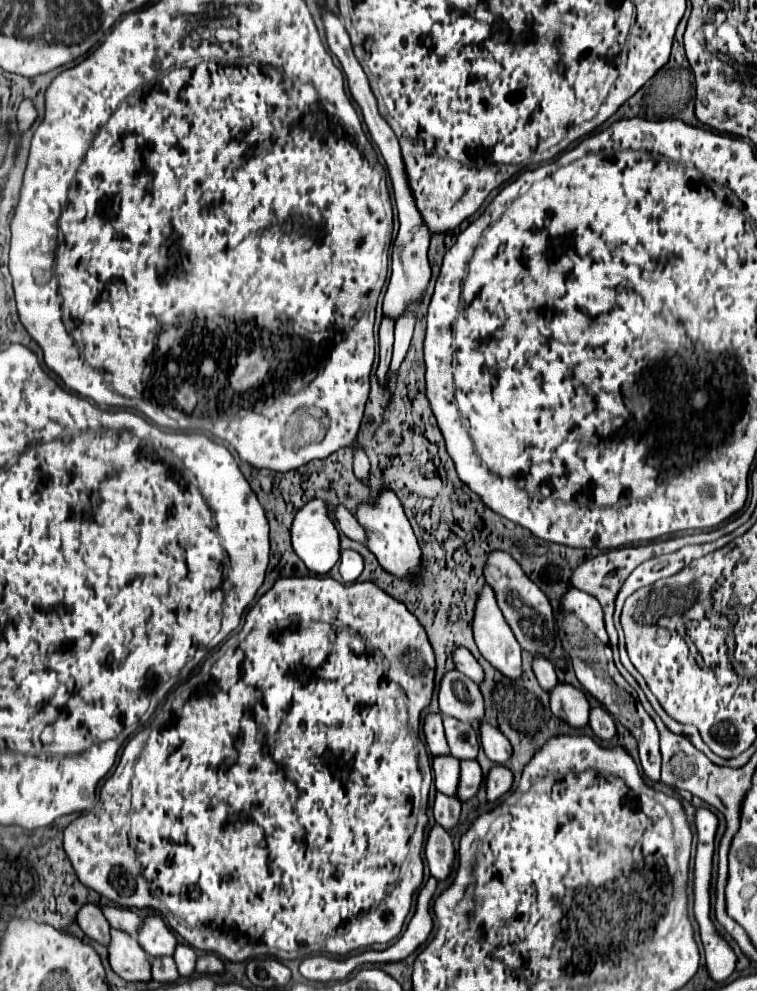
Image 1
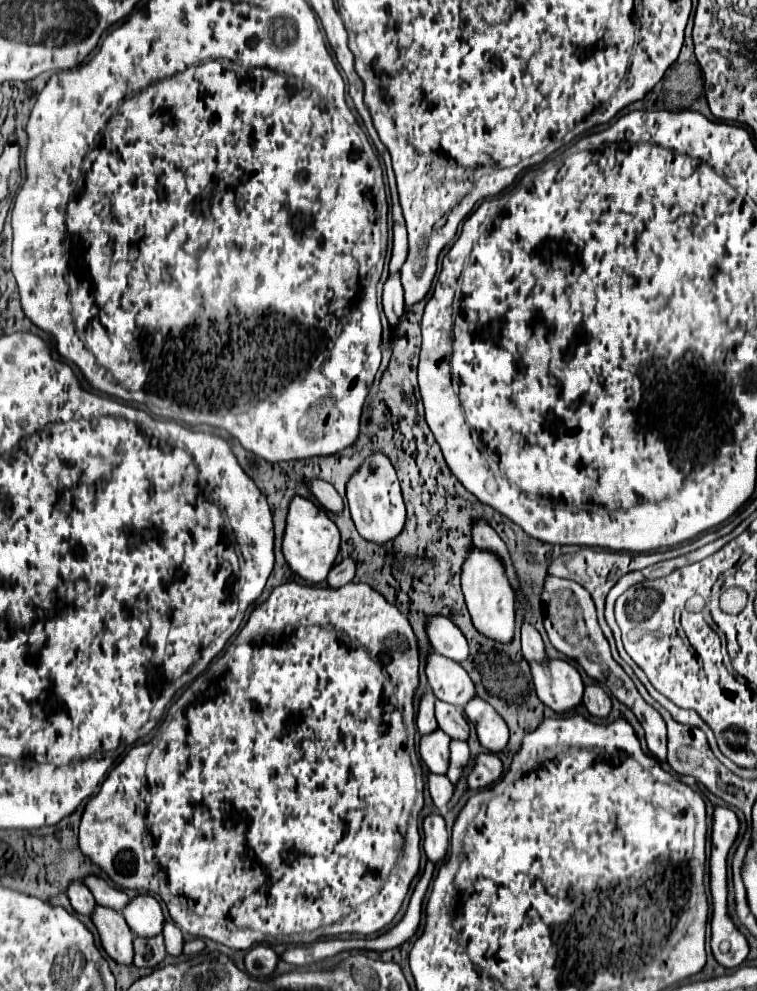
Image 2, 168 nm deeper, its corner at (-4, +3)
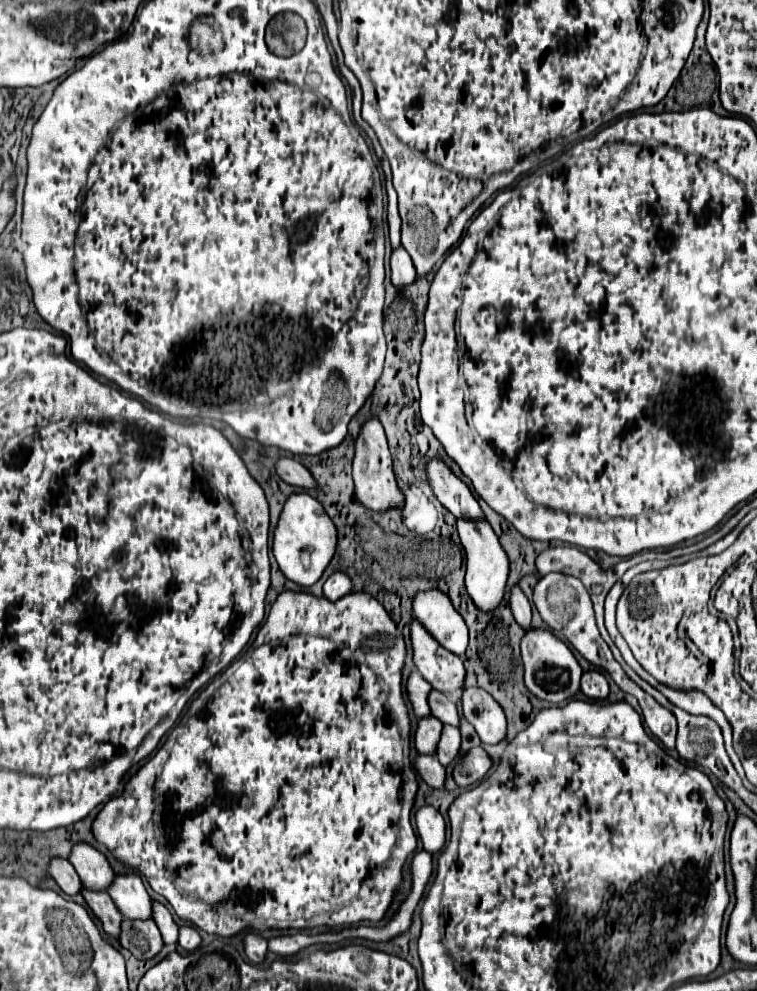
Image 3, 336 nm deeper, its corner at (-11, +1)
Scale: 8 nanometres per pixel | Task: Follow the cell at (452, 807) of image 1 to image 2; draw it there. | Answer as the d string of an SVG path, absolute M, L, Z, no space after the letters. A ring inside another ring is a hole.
M430 774L428 776L428 788L430 788L430 796L432 796L436 808L438 810L446 808L448 802L452 800L452 794L454 794L454 786L450 784L450 780L446 780L446 776Z

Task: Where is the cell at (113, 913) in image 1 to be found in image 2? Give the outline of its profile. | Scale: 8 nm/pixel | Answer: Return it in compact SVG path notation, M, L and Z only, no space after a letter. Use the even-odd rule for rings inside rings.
M90 876L90 878L84 880L84 884L86 884L86 886L90 888L90 892L94 894L98 906L104 906L104 908L112 908L112 910L122 912L122 910L128 906L128 902L130 902L130 898L126 896L124 890L120 890L120 888L108 884L108 882L104 882L104 880L100 880L100 878Z

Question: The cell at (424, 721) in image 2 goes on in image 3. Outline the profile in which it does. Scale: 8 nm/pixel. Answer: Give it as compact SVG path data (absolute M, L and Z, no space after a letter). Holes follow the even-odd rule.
M413 670L407 678L407 698L413 706L413 712L415 716L425 716L425 714L431 714L429 710L429 704L427 704L427 694L431 690L429 682L425 682L425 678L421 678L421 674L417 674L417 670Z

